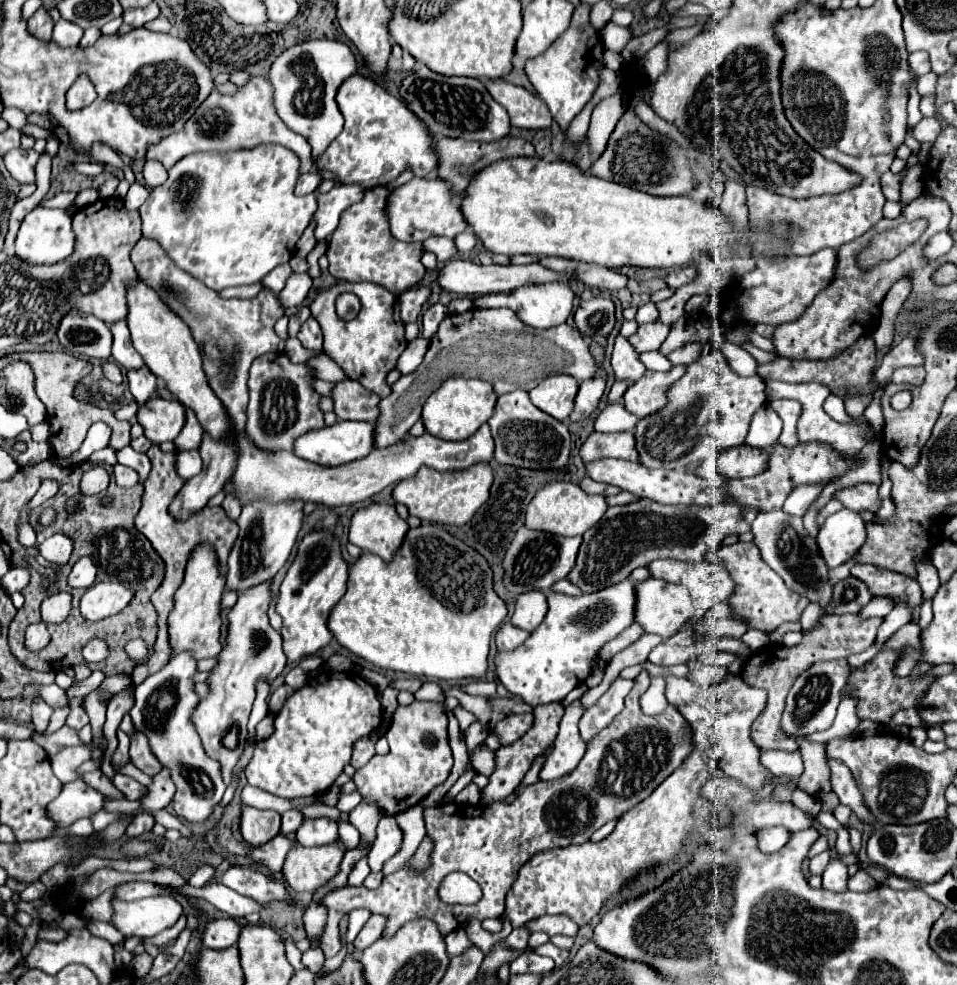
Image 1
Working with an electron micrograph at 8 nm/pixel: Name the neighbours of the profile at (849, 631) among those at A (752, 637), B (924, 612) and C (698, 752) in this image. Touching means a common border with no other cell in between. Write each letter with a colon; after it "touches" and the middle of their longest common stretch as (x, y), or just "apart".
A: touches (761, 651)
B: apart
C: touches (759, 713)

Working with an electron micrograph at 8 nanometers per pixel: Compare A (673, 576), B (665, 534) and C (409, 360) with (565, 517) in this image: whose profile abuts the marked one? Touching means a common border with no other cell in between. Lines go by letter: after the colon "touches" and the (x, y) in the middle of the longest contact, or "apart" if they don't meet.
A: apart
B: touches (596, 522)
C: apart

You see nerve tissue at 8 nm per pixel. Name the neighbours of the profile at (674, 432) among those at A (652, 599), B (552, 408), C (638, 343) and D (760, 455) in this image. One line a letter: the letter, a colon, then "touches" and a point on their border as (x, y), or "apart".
A: apart
B: apart
C: apart
D: touches (732, 447)

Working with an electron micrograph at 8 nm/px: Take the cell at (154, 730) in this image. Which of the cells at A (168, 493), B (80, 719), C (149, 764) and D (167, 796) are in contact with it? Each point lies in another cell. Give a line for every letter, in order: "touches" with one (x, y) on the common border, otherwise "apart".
A: touches (153, 673)
B: apart
C: touches (149, 747)
D: touches (171, 780)

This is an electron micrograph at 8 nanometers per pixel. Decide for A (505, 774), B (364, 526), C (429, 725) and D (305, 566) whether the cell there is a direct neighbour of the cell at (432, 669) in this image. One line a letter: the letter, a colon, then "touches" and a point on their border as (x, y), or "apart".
A: apart
B: touches (395, 553)
C: apart
D: touches (337, 603)

